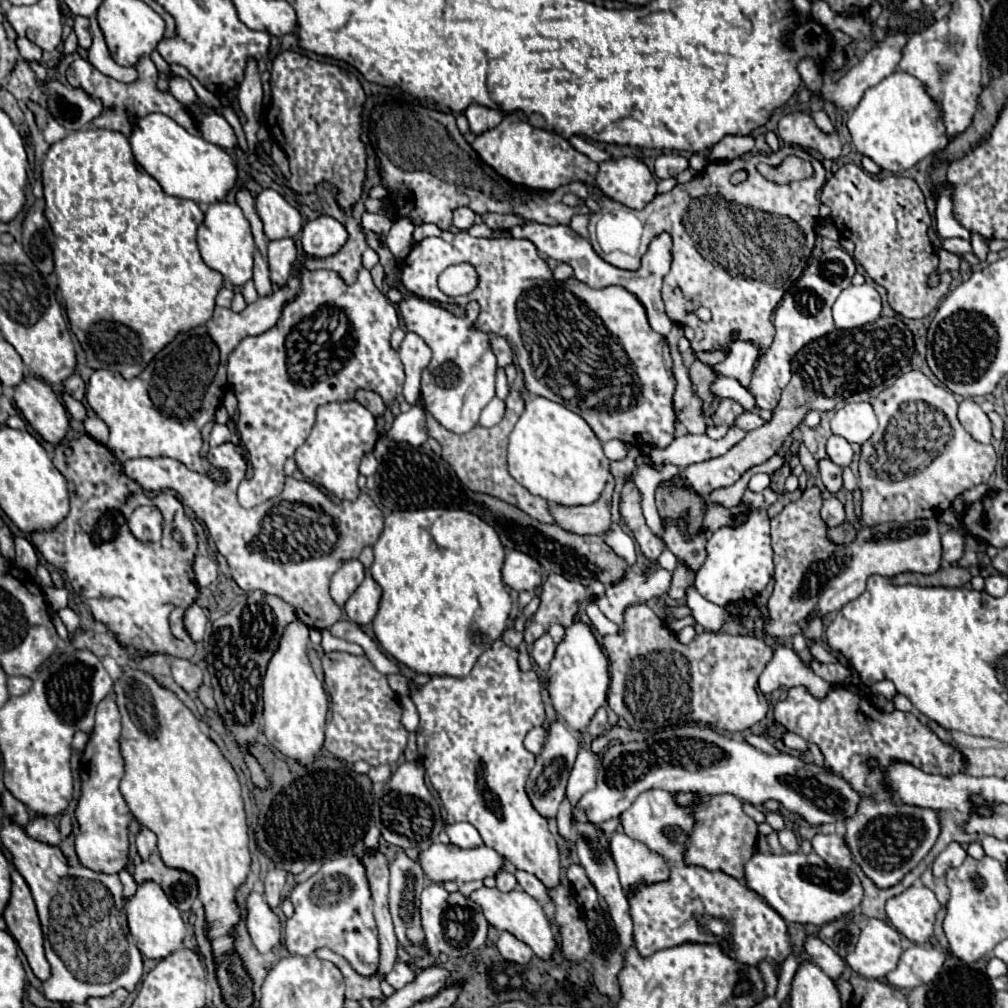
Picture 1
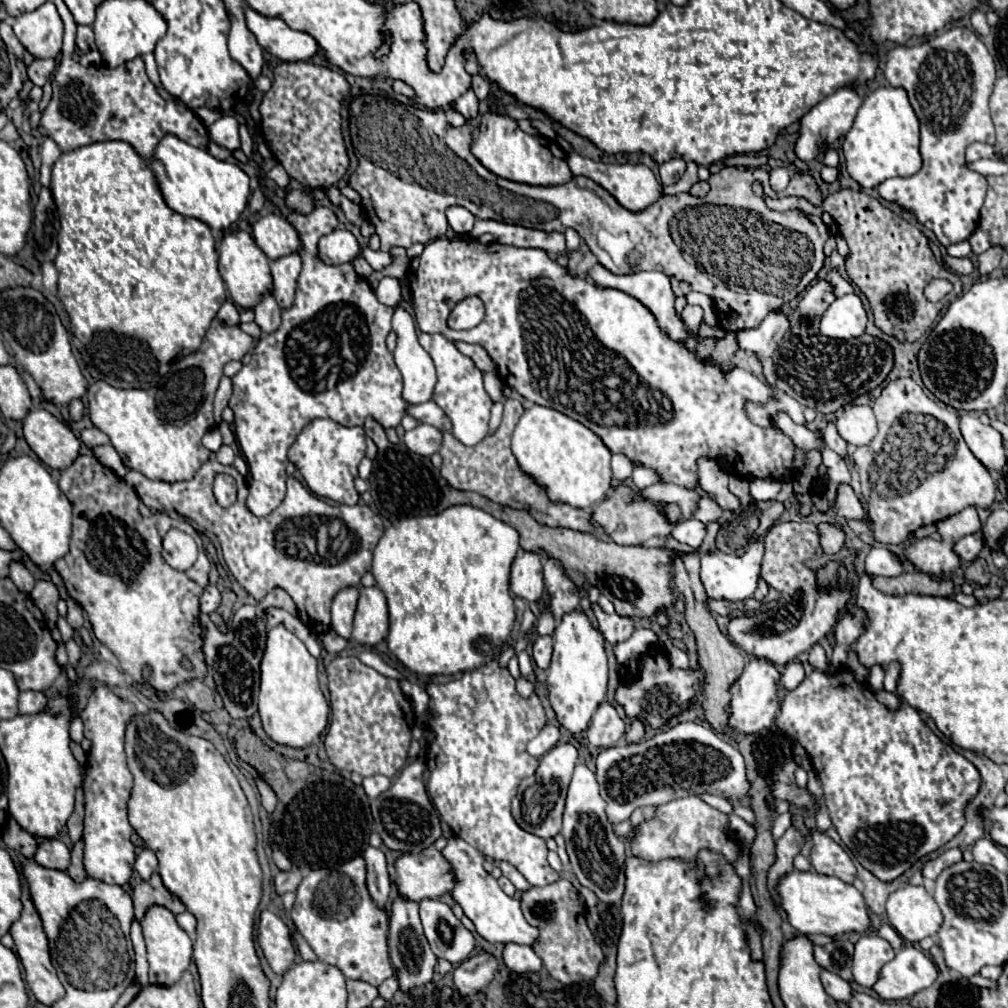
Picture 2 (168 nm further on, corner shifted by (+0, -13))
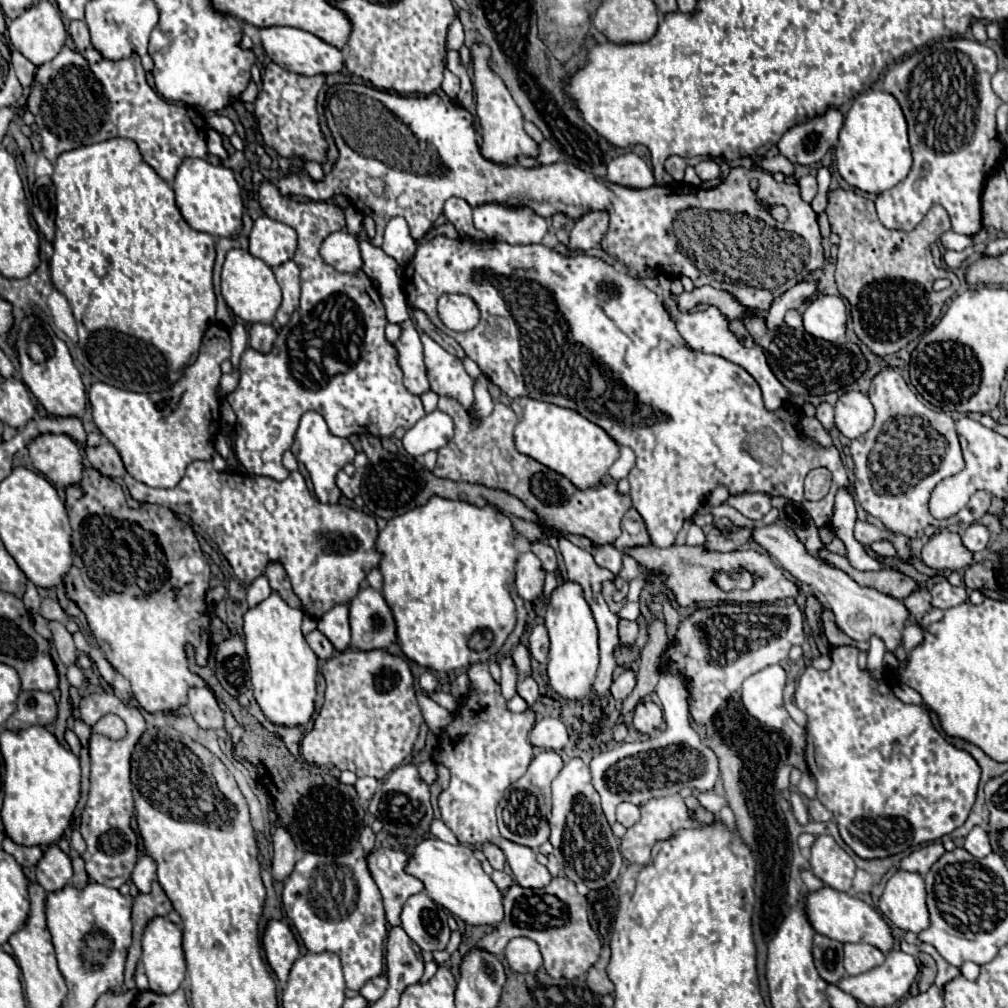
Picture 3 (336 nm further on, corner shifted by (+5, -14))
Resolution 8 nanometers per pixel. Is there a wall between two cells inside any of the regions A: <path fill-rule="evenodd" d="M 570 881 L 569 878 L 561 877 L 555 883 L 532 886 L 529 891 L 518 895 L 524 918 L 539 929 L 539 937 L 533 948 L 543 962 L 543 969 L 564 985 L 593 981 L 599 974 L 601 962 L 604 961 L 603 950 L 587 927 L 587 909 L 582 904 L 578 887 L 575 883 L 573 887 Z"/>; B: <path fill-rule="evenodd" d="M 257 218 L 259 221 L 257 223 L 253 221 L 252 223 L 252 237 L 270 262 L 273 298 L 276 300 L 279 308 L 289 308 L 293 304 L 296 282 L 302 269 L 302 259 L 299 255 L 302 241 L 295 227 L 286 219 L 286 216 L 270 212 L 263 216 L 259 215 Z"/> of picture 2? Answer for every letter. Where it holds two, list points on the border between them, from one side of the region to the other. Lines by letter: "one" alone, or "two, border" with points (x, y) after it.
A: one
B: two, border (298, 251), (284, 254), (269, 261)

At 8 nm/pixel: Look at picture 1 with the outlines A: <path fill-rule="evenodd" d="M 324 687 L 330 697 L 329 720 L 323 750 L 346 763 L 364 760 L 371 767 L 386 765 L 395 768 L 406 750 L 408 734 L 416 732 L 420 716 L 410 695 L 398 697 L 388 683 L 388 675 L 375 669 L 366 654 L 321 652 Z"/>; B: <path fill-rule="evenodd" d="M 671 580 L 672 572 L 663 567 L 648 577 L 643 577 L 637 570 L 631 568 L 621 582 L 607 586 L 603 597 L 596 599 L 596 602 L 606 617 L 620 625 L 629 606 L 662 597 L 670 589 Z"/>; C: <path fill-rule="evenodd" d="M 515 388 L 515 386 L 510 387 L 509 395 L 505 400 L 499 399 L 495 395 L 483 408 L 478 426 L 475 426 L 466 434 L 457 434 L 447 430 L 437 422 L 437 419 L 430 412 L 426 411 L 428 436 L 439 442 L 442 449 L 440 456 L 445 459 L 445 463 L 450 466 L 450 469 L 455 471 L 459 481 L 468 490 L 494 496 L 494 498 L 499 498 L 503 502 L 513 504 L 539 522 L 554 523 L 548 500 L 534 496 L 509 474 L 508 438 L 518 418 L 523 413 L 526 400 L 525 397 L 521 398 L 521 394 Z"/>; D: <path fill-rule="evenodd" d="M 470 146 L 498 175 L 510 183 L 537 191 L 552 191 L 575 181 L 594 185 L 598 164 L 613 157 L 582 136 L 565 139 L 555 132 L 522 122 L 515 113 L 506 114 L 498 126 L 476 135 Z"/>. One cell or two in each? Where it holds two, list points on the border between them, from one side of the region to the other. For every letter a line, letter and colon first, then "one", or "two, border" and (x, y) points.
A: two, border (400, 697), (400, 722), (409, 732)
B: one
C: two, border (504, 400), (505, 410), (497, 423), (490, 427), (478, 425)
D: two, border (568, 139), (577, 150), (584, 153), (597, 164)

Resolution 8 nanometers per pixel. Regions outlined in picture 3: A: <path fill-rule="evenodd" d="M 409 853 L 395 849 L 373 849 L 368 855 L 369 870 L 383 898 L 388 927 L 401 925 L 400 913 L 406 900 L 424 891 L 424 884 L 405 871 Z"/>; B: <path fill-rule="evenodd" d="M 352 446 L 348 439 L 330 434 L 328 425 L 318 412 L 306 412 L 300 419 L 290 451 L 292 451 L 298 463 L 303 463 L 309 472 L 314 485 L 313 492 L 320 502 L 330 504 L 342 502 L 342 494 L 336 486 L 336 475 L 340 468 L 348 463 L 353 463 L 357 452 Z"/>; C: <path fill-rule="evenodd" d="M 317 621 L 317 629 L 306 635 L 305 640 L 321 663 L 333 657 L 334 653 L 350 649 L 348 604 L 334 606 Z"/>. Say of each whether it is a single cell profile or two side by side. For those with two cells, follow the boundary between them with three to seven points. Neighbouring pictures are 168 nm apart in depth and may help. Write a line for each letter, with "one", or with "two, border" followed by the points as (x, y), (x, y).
A: one
B: one
C: two, border (316, 629), (329, 641), (335, 652)

